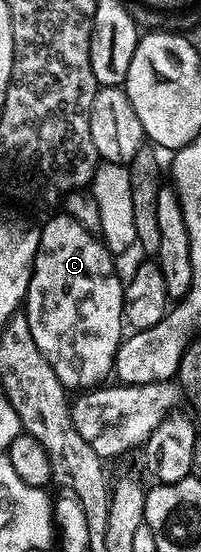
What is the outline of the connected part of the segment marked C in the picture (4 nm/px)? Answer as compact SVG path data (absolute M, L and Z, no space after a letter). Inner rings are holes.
M58 214L50 218L46 224L40 225L41 237L39 238L39 250L35 254L35 262L33 263L33 277L29 283L29 292L25 296L23 311L27 322L31 326L31 338L35 338L35 346L39 346L39 350L43 354L43 358L47 358L47 362L51 366L51 370L55 370L55 378L59 378L59 382L66 390L92 390L105 380L115 368L117 359L117 347L121 345L123 339L123 317L125 315L125 284L123 280L117 277L117 268L113 265L115 260L114 253L105 247L105 241L98 238L94 233L88 232L85 227L75 218L64 214Z

